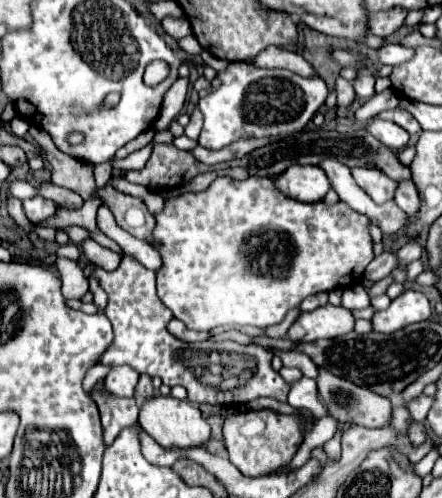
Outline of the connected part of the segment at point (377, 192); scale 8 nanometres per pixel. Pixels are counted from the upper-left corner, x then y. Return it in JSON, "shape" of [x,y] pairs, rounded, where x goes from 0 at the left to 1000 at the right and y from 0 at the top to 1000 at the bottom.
{"shape":[[[799,337],[794,349],[799,349],[803,365],[844,398],[844,406],[871,410],[871,406],[889,402],[894,382],[898,382],[898,365],[880,361],[880,353],[871,353],[862,341]]]}

